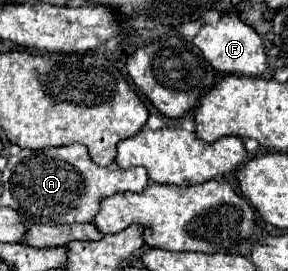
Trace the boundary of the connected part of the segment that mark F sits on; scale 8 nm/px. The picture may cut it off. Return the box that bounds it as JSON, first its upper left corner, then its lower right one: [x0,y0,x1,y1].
[194,16,268,76]

